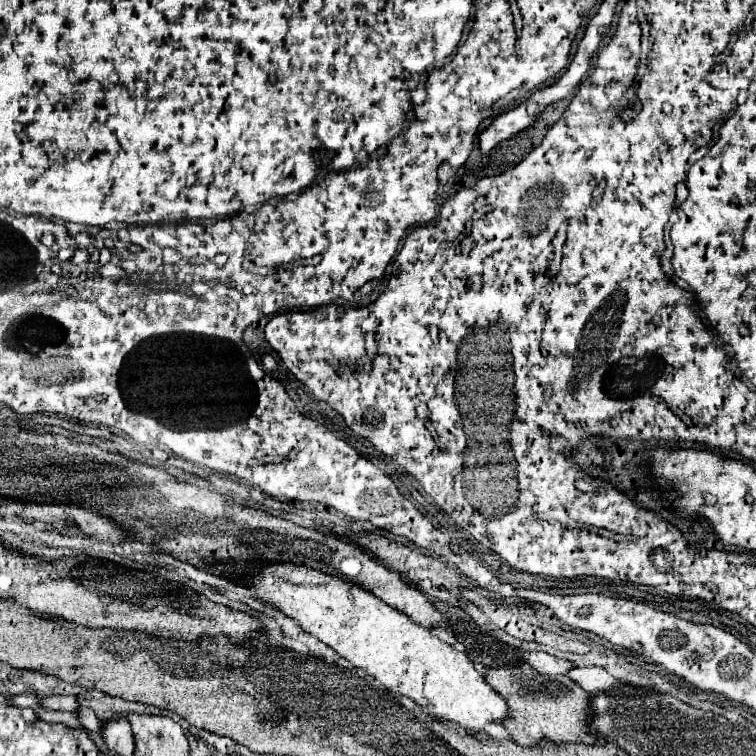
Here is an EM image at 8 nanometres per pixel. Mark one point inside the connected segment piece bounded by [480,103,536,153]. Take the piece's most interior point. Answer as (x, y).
(508, 124)

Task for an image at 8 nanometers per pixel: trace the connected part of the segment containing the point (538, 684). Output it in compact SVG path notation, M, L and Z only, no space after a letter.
M522 663L520 667L490 667L486 673L486 681L510 705L510 721L506 721L504 727L518 745L532 747L538 745L542 739L550 739L556 745L596 745L600 741L600 733L592 731L590 725L594 719L592 695L584 691L578 683L574 683L570 677L548 677L536 673L536 669L532 669L528 663Z

